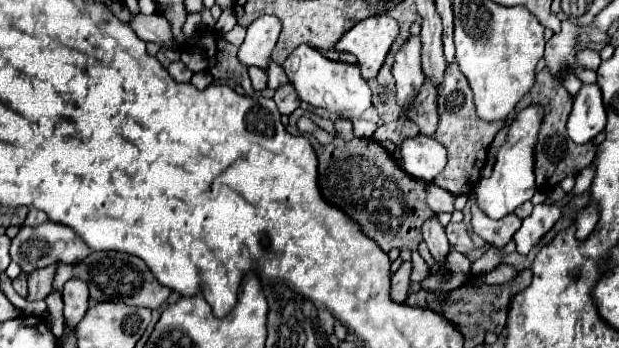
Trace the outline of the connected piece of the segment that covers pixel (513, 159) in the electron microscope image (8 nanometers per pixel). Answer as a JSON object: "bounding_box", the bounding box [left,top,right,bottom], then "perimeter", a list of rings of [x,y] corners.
{"bounding_box":[475,106,543,218],"perimeter":[[[529,106],[511,122],[509,140],[499,150],[497,162],[493,166],[493,174],[489,178],[481,178],[479,184],[475,186],[479,206],[489,218],[503,218],[511,214],[517,206],[531,200],[531,196],[537,192],[535,176],[533,176],[533,148],[537,142],[541,118],[543,118],[543,110],[537,106]]]}

